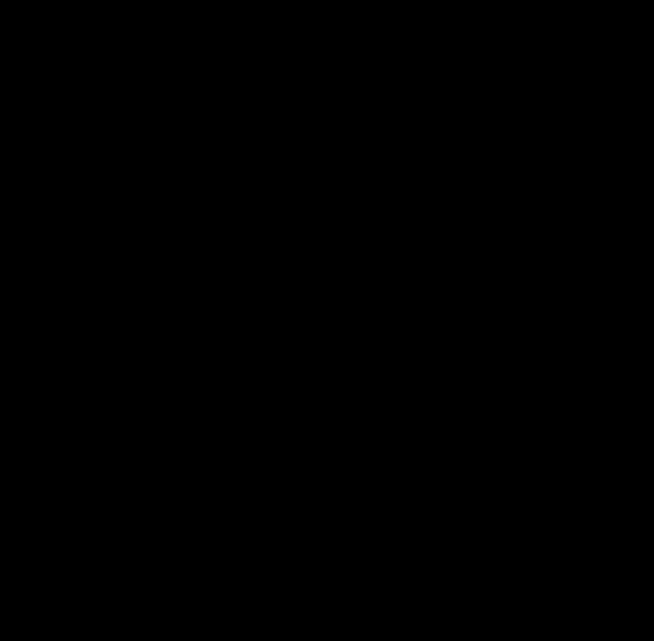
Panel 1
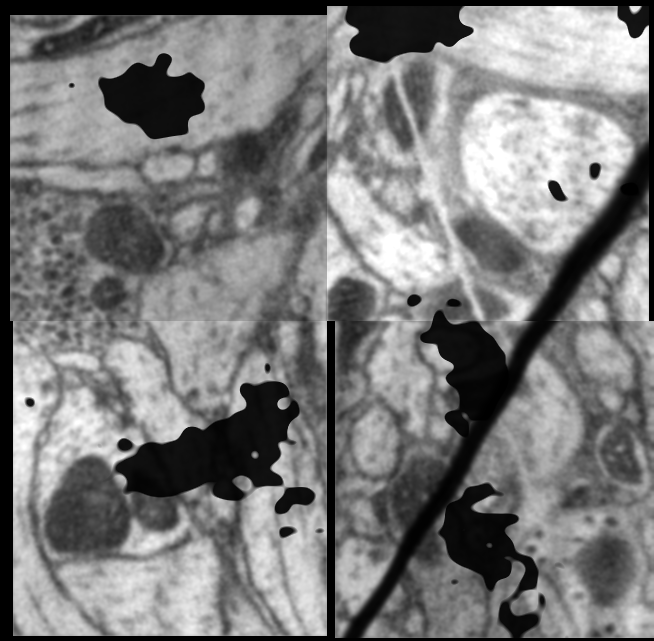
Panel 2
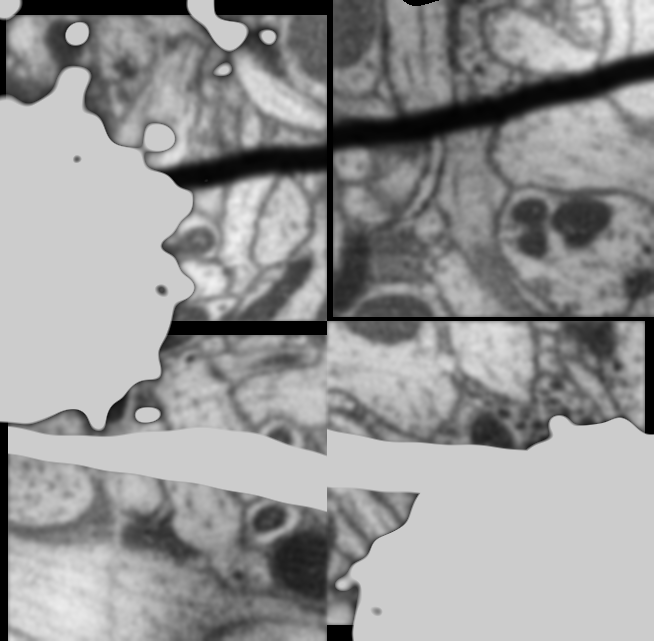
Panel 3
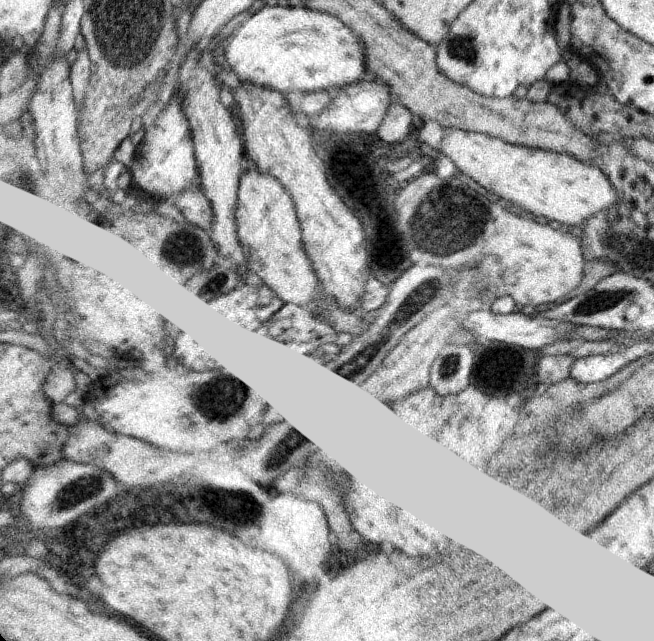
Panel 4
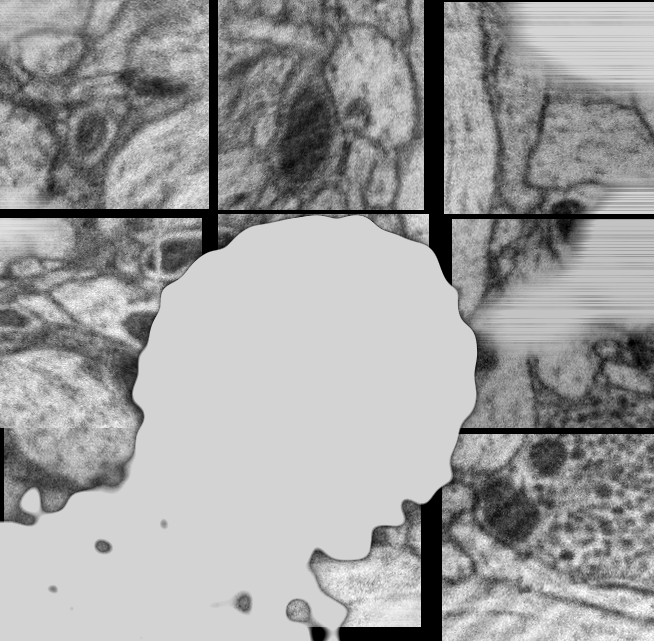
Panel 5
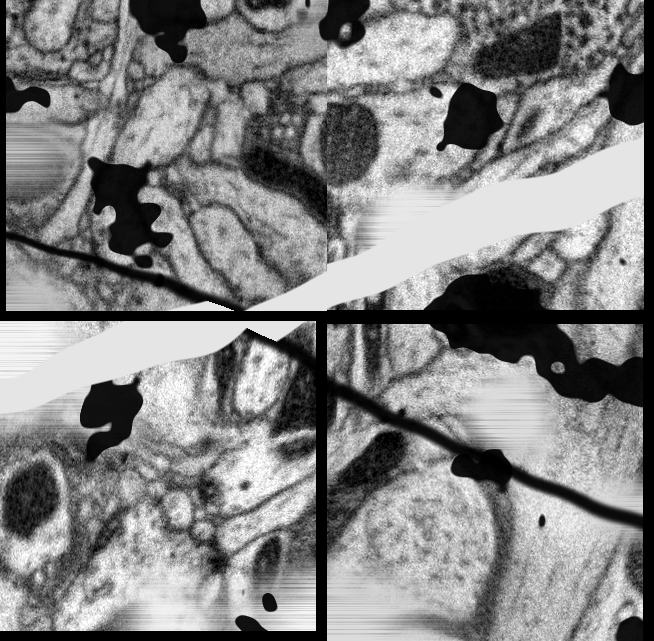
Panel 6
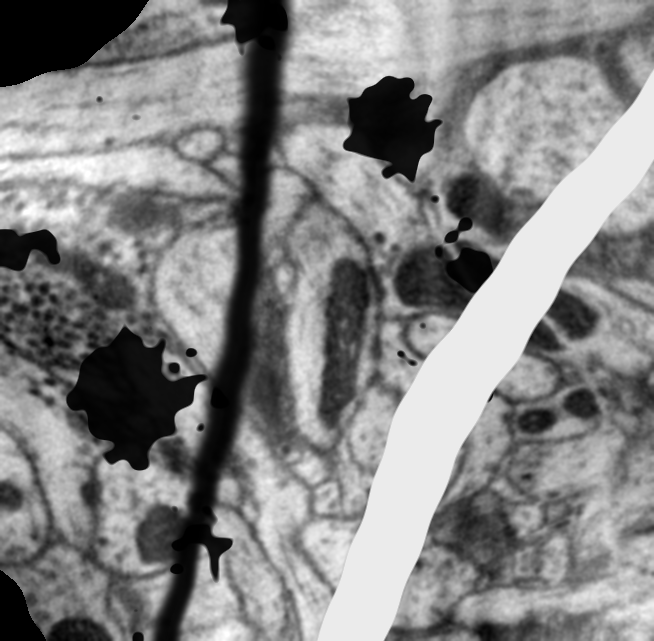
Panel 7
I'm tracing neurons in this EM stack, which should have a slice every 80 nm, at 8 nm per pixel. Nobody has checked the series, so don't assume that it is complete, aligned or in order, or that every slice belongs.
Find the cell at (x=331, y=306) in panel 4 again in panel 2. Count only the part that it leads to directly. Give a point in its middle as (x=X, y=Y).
(x=373, y=442)

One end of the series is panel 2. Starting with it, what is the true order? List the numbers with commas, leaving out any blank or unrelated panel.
2, 5, 7, 3, 6, 4

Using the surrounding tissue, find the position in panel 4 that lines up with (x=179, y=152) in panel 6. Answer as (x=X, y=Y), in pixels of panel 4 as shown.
(x=267, y=92)

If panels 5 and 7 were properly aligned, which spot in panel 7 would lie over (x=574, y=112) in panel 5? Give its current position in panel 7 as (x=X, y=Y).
(x=215, y=616)

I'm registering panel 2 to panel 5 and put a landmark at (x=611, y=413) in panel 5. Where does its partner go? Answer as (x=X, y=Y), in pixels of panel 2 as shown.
(x=69, y=323)

